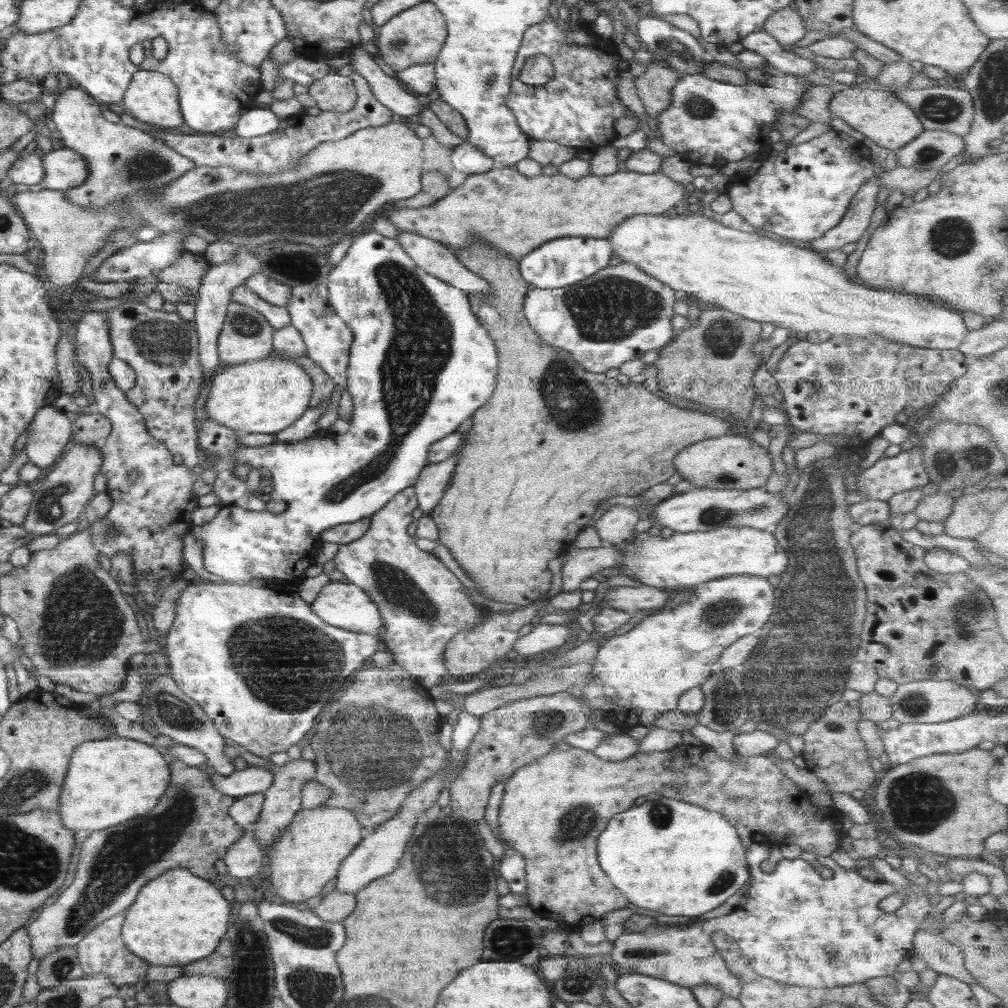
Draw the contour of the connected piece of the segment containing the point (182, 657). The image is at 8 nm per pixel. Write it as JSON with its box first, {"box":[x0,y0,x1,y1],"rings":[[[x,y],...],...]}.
{"box":[163,581,378,759],"rings":[[[190,581],[190,584],[178,593],[180,596],[176,598],[176,618],[166,634],[166,646],[163,651],[168,655],[170,675],[174,679],[174,683],[180,690],[183,690],[184,694],[202,707],[202,710],[214,722],[216,731],[229,743],[238,744],[254,756],[263,759],[274,759],[277,753],[286,753],[292,746],[298,744],[302,737],[306,736],[312,727],[315,727],[316,717],[327,704],[332,702],[332,696],[337,696],[334,694],[334,690],[339,692],[348,678],[360,669],[362,662],[366,658],[371,658],[378,651],[378,637],[326,624],[317,614],[314,614],[311,604],[300,598],[298,593],[280,593],[272,588],[258,588],[250,586],[250,584],[215,584],[209,581],[202,583]]]}

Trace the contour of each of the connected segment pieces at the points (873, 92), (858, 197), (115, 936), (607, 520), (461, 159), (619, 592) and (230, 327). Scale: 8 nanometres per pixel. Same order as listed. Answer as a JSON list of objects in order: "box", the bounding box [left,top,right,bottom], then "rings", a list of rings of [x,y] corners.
[{"box":[828,86,924,151],"rings":[[[857,86],[838,87],[837,92],[828,102],[828,111],[832,116],[845,120],[852,128],[873,140],[878,146],[896,151],[916,136],[922,134],[924,125],[916,117],[916,113],[895,92],[881,91],[876,88],[858,88]]]},{"box":[808,179,880,255],"rings":[[[878,179],[864,181],[864,185],[860,188],[860,192],[854,195],[840,223],[820,239],[808,242],[808,248],[824,255],[827,251],[841,249],[846,244],[858,242],[869,226],[871,215],[877,206],[878,192],[880,192]]]},{"box":[76,912,148,990],"rings":[[[120,912],[120,916],[114,916],[112,920],[104,920],[83,938],[82,942],[76,946],[76,950],[84,974],[106,974],[109,980],[117,986],[131,987],[137,990],[136,986],[141,986],[144,982],[148,971],[148,962],[134,956],[132,952],[128,952],[124,948],[126,945],[122,944],[122,940],[120,940],[122,938],[120,930],[123,930],[124,914],[126,912]]]},{"box":[594,505,641,545],"rings":[[[615,505],[594,523],[594,527],[604,544],[617,545],[636,532],[634,528],[641,518],[638,510]]]},{"box":[450,140,497,175],"rings":[[[467,140],[450,150],[453,170],[468,175],[480,174],[497,167],[496,162]]]},{"box":[602,585,668,614],"rings":[[[650,585],[638,587],[622,586],[610,588],[602,601],[616,610],[635,614],[638,610],[651,610],[662,607],[668,602],[668,594]]]},{"box":[217,301,275,365],"rings":[[[230,301],[227,316],[218,336],[217,350],[219,360],[224,364],[239,365],[248,361],[263,360],[270,356],[273,350],[273,334],[275,328],[258,310],[236,301]]]}]

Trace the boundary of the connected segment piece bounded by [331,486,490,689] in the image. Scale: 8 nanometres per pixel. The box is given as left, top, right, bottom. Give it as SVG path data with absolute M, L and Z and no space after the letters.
M413 486L404 488L371 516L371 525L361 538L339 546L331 562L334 562L335 570L340 570L344 574L344 580L364 589L364 592L368 593L372 601L378 605L383 622L380 637L393 654L395 664L400 665L407 674L416 678L424 688L430 689L442 684L444 675L448 672L444 664L446 643L456 633L474 627L480 619L490 615L490 611L486 606L466 596L462 582L446 568L443 562L440 562L439 558L430 551L418 548L416 539L407 531L408 525L415 520L412 512L416 508L415 489Z

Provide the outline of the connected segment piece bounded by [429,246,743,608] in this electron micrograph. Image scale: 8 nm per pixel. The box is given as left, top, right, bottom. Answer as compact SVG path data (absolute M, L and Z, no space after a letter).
M476 246L472 250L470 248L458 250L456 254L458 254L458 260L462 262L463 266L467 270L474 272L477 276L484 278L489 283L491 289L490 295L485 297L488 299L484 299L480 294L474 296L474 294L468 293L467 296L471 304L472 313L476 315L476 318L478 318L484 329L490 333L497 349L498 376L496 376L496 386L494 392L492 392L492 396L488 398L488 402L472 414L471 419L473 424L466 432L465 444L459 452L460 460L456 464L450 484L429 516L438 527L440 544L444 544L450 550L450 554L460 564L460 568L468 574L468 578L474 582L474 586L480 588L482 594L488 600L500 602L508 608L519 608L548 596L548 592L552 588L552 572L548 570L548 562L554 560L560 554L564 554L564 552L567 552L572 547L576 536L586 527L588 520L590 520L596 508L598 508L598 504L602 504L608 498L615 498L620 495L630 497L634 497L636 494L640 495L644 490L668 480L670 476L676 473L676 467L672 465L672 460L676 458L676 454L680 450L688 448L692 443L724 436L728 432L741 433L743 431L732 428L732 419L728 417L712 416L711 413L706 414L675 406L656 396L655 393L648 391L640 382L631 381L622 385L617 379L607 377L605 373L596 374L588 372L584 367L580 368L581 364L576 364L576 360L566 351L545 344L524 316L524 299L526 299L526 293L529 290L528 283L522 279L519 272L519 259L511 255L504 256L504 254L490 250L490 248L490 246L488 248Z

